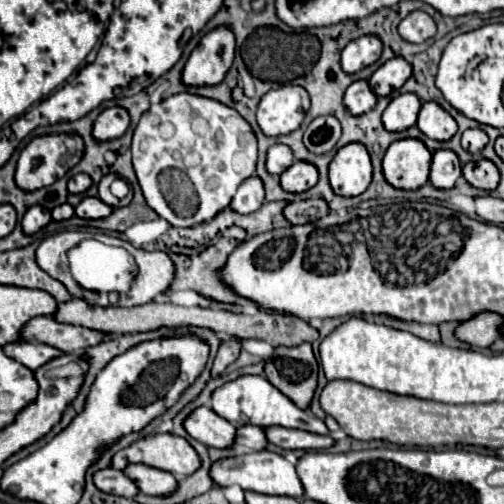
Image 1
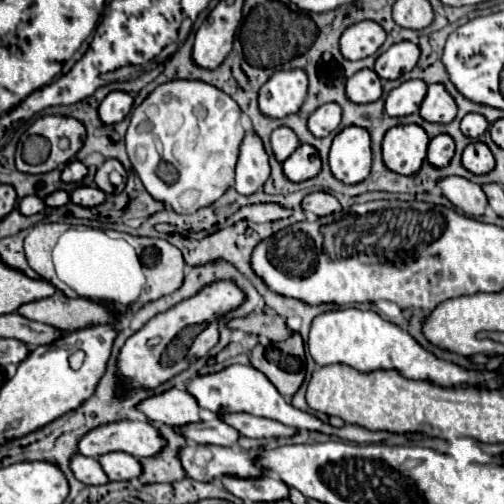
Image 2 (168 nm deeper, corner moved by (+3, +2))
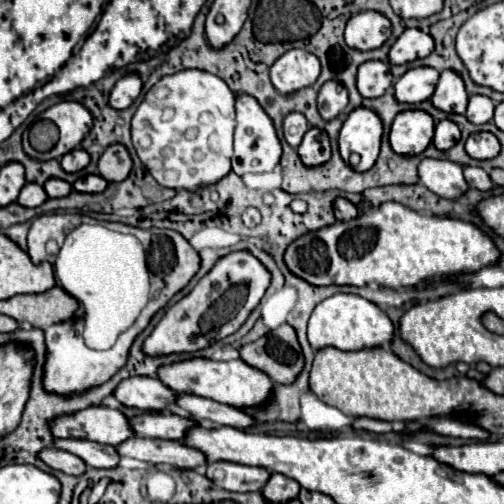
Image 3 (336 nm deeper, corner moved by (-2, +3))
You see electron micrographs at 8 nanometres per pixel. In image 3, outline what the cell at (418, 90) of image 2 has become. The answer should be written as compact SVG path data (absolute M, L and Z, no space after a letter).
M426 66L408 70L394 86L396 100L404 104L418 104L428 100L436 88L438 76L440 74L434 68L426 68Z

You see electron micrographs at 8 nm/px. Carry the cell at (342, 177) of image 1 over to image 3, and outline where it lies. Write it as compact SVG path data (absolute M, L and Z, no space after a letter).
M356 108L342 124L338 146L342 160L356 172L366 172L374 166L380 152L382 122L368 108Z

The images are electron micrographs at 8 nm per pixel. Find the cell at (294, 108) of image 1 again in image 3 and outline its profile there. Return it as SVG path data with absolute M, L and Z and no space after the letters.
M290 50L270 68L270 80L282 96L290 96L316 82L320 62L306 50Z

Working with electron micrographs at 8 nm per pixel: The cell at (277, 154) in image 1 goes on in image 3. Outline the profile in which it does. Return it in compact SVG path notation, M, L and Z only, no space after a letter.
M292 112L284 118L284 138L292 148L298 148L304 134L310 130L308 120L304 120L304 116L300 116L298 112Z

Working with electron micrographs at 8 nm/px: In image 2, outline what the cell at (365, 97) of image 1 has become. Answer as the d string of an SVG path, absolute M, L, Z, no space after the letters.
M361 69L347 81L347 97L353 103L373 103L381 97L381 79L373 69Z

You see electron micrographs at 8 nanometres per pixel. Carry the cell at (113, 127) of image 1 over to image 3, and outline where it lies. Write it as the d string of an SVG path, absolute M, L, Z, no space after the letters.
M136 74L124 76L122 80L116 82L116 86L110 92L110 106L114 110L126 110L138 96L142 90L142 80Z

